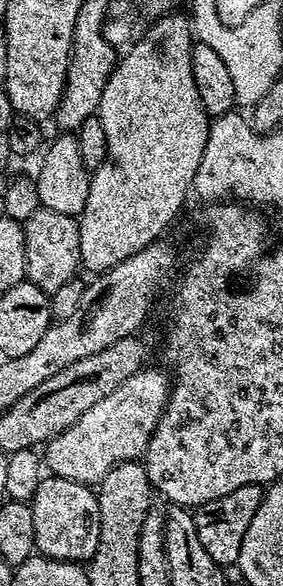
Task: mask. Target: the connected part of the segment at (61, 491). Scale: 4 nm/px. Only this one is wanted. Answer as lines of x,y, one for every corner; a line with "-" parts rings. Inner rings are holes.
51,475
38,483
30,502
34,515
34,543
36,553
55,561
87,563
98,551
100,516
98,499
89,486

